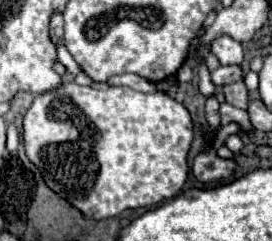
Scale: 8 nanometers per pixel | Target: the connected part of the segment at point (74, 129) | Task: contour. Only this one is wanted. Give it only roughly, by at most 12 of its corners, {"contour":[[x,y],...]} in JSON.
{"contour":[[65,82],[23,118],[29,160],[89,218],[187,180],[167,92]]}

